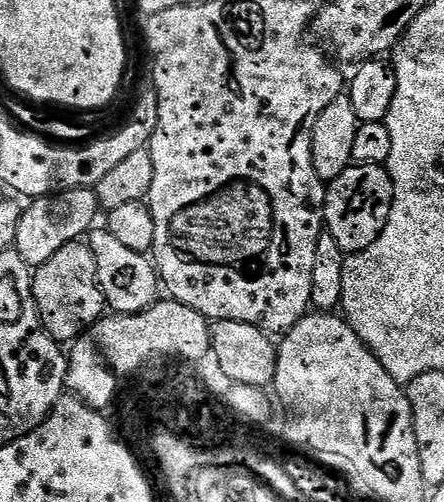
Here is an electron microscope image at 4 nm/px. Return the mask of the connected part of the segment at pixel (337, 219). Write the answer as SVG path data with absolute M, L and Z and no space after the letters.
M352 164L327 186L327 204L323 207L326 233L337 240L344 255L361 252L381 236L394 199L393 184L386 166Z

